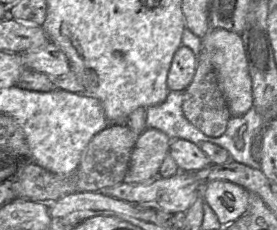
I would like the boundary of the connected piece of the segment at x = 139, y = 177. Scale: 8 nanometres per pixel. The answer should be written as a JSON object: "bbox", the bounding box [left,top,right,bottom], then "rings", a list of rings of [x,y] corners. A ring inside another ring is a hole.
{"bbox":[124,128,171,183],"rings":[[[147,128],[140,134],[131,153],[124,182],[147,183],[158,176],[165,157],[169,154],[171,138],[165,133]]]}

